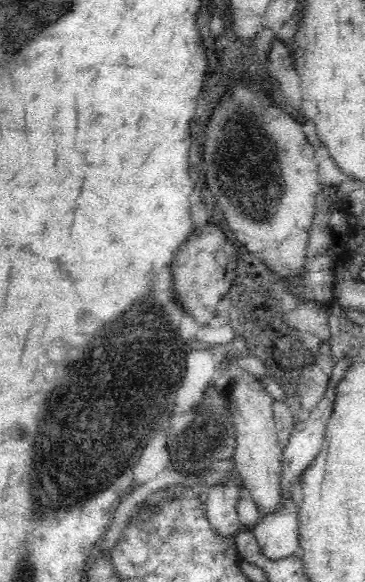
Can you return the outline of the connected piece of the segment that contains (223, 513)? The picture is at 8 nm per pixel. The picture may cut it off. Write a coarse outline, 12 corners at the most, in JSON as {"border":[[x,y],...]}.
{"border":[[230,474],[209,488],[205,513],[220,537],[242,530],[235,507],[244,494]]}

